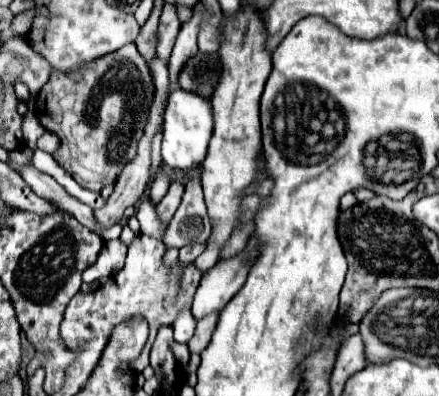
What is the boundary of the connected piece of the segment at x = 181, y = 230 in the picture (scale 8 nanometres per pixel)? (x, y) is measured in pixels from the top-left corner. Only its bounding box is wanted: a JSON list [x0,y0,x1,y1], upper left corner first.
[165,168,211,248]

